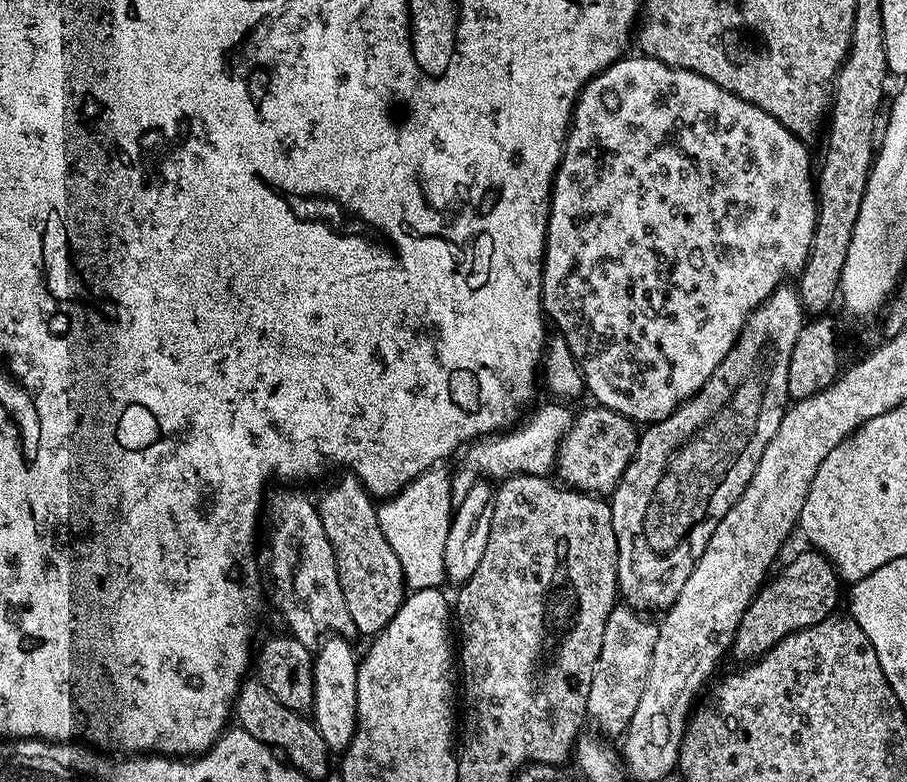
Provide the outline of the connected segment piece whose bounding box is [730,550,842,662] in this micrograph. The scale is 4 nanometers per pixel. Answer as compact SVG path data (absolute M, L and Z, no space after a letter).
M807 551L794 557L780 573L777 571L756 593L746 614L742 614L742 622L738 622L730 649L731 655L736 655L740 662L760 659L790 634L806 630L837 611L842 581L836 574L836 568L821 552Z

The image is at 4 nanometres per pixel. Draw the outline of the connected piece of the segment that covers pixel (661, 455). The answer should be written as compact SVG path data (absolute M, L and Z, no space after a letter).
M795 287L776 288L770 298L749 314L730 354L718 362L718 370L706 378L703 386L664 420L647 425L639 433L630 466L626 466L618 486L610 494L612 525L618 542L616 582L627 607L663 614L682 594L682 586L686 586L686 578L690 578L698 558L702 558L710 534L718 530L718 522L726 518L726 510L738 502L742 490L754 478L762 450L774 438L784 409L789 407L790 354L794 354L794 342L798 342L805 323L806 313Z

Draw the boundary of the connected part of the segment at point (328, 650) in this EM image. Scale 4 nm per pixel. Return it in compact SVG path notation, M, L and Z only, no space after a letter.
M329 635L315 649L312 665L314 666L314 706L310 713L322 742L326 742L329 753L343 754L350 746L356 733L356 707L358 706L358 686L356 670L358 652L351 648L345 637Z

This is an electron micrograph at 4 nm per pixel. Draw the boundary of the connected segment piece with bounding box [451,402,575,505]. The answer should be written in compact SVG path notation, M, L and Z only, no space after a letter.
M560 402L542 405L528 420L520 425L491 437L482 438L471 443L462 454L465 460L458 473L452 476L452 501L458 505L464 500L479 476L492 480L508 479L512 476L547 475L555 465L560 443L575 420L573 409L568 409Z

